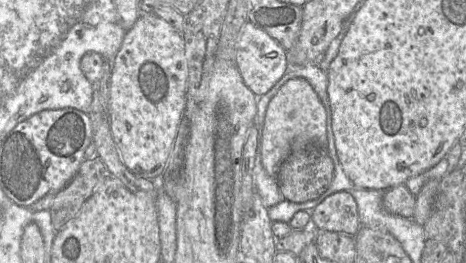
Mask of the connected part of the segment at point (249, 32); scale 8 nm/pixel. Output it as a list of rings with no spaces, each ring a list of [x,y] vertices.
[[[246,22],[238,33],[235,61],[243,82],[257,97],[270,91],[288,69],[287,52],[278,42],[251,22]]]

